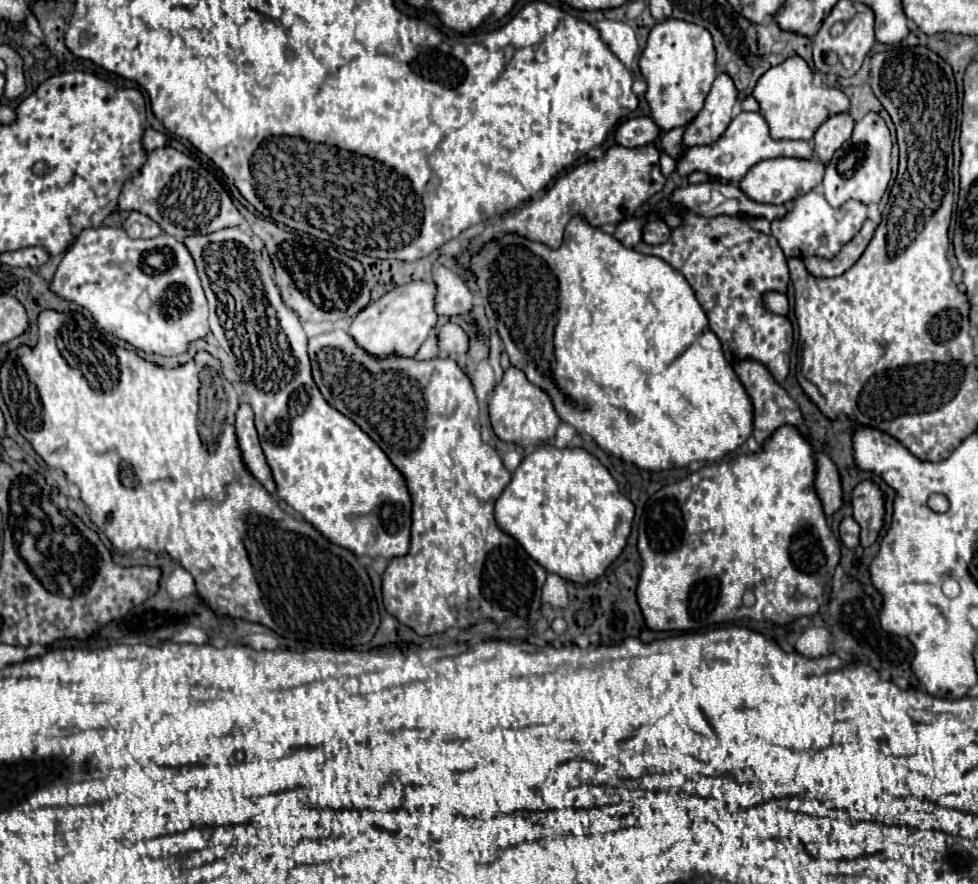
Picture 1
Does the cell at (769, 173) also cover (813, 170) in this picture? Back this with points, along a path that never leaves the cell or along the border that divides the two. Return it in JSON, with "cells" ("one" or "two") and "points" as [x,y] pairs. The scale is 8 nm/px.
{"cells":"one","points":[[792,169]]}

